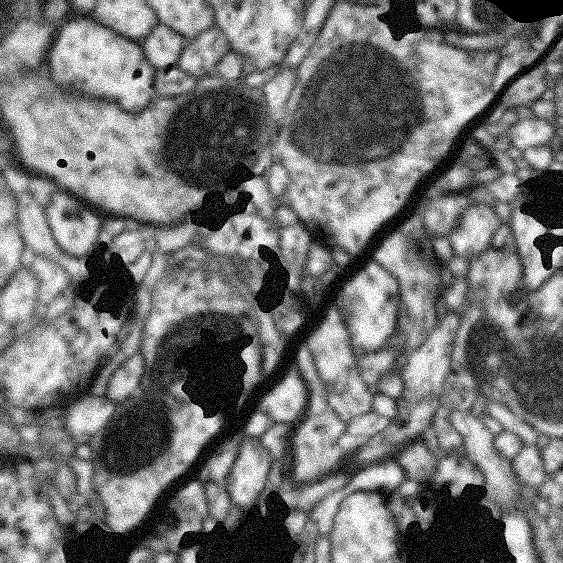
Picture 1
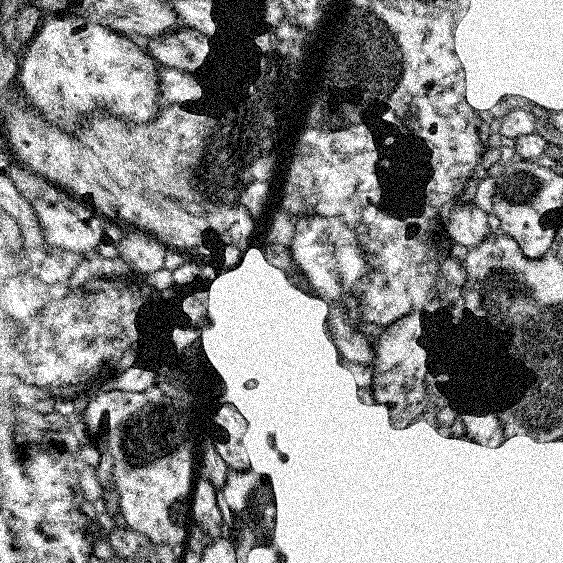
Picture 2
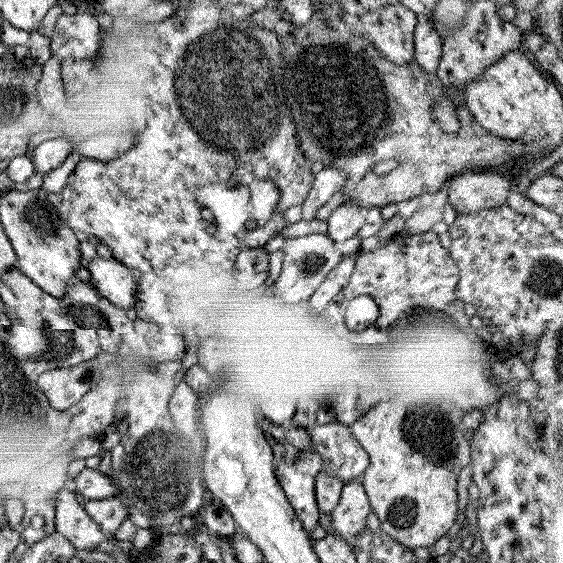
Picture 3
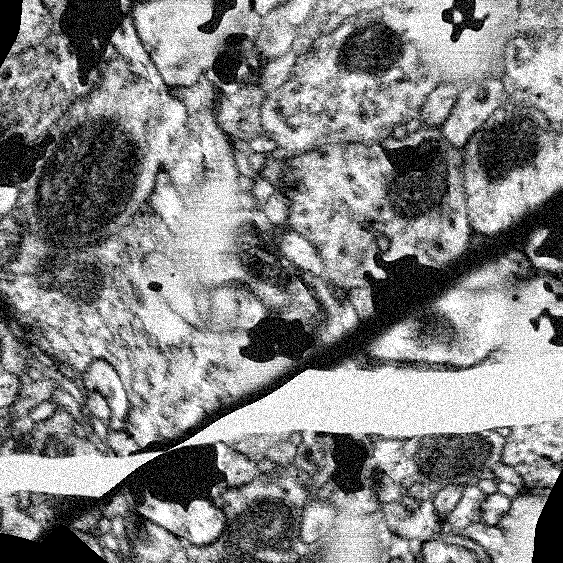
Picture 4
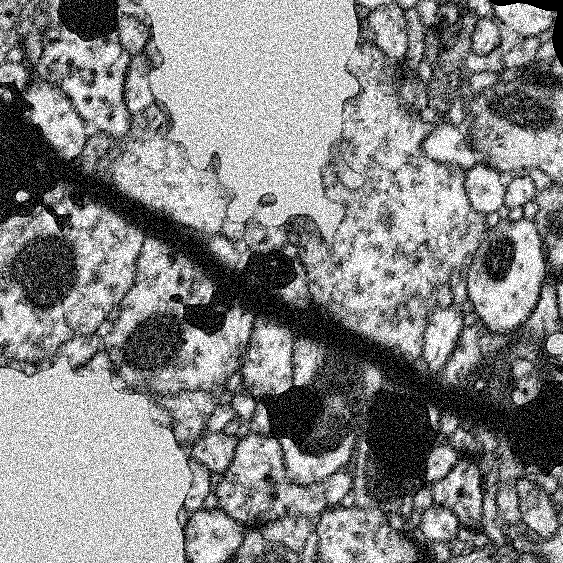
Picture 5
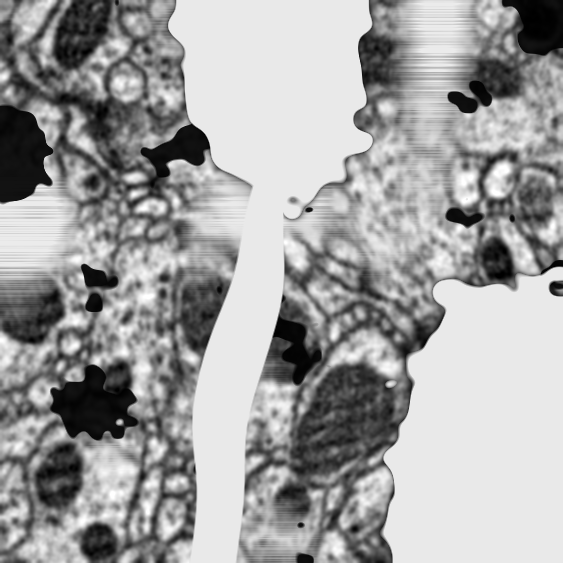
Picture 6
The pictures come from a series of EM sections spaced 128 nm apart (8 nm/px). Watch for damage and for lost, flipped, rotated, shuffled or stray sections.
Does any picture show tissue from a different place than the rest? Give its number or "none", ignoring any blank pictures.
none

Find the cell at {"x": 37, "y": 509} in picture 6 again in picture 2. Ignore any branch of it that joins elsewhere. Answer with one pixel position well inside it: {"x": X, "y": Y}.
{"x": 174, "y": 463}

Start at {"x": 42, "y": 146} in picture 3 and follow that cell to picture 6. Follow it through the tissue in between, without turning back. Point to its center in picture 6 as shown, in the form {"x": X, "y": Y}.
{"x": 466, "y": 175}

